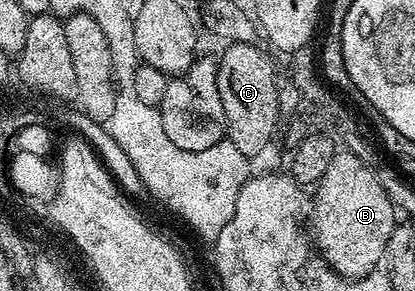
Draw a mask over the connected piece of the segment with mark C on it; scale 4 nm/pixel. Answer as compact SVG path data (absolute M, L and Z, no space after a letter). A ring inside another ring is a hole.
M230 42L225 47L222 57L216 60L220 102L224 102L226 119L225 139L230 140L240 154L254 158L257 152L265 150L280 119L276 102L276 71L257 43Z

